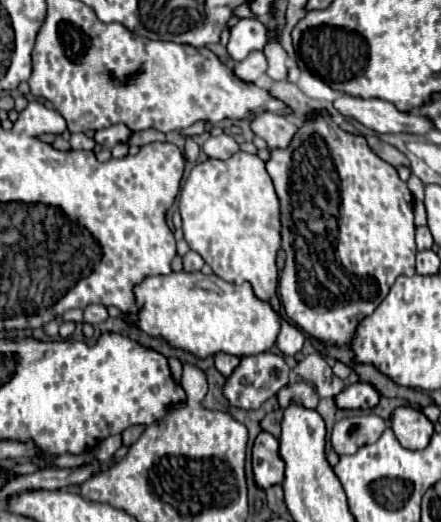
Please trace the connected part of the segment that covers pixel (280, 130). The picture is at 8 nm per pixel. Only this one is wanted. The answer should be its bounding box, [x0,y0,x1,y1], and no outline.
[252,112,298,148]

